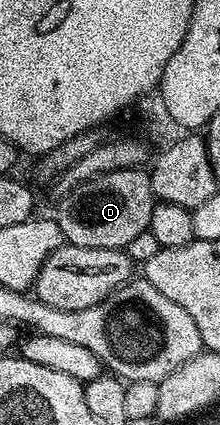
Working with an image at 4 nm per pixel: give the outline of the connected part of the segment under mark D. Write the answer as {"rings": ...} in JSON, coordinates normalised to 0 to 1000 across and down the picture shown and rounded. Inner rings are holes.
{"rings":[[[605,393],[441,412],[277,461],[259,475],[255,518],[314,579],[527,591],[573,586],[591,569],[668,544],[709,471],[677,409]]]}

